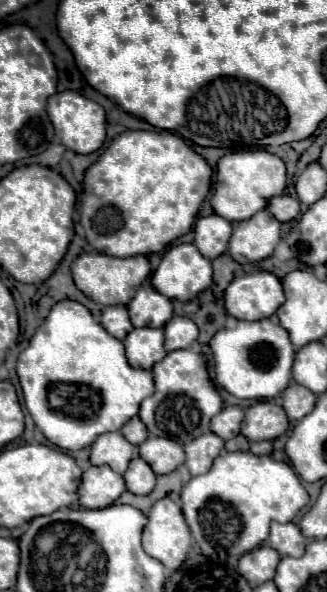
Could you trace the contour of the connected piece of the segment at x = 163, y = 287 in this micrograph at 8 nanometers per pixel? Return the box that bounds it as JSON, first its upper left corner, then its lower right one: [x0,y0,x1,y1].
[152,244,212,302]

